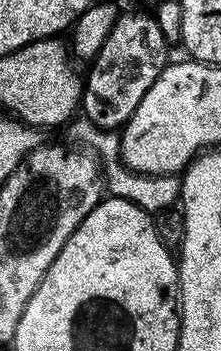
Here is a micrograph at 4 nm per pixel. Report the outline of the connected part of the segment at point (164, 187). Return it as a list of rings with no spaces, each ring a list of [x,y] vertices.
[[[84,117],[74,118],[65,129],[70,144],[86,147],[102,165],[103,185],[112,198],[129,200],[150,213],[160,213],[172,208],[180,198],[181,182],[178,176],[141,175],[124,166],[120,155],[120,134],[117,131],[100,130]]]

